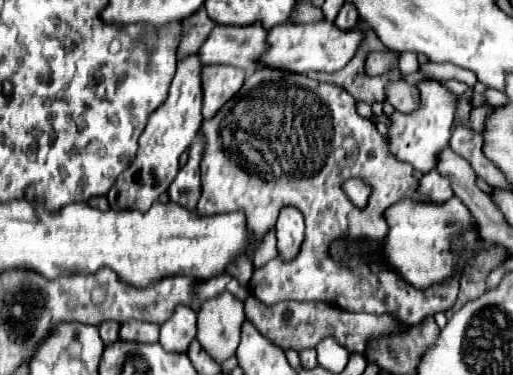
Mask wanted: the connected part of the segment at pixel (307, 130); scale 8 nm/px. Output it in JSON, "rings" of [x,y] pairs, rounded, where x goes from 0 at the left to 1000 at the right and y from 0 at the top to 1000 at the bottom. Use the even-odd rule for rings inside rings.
{"rings":[[[503,184],[495,189],[487,205],[480,205],[472,237],[464,253],[456,253],[441,280],[433,280],[433,291],[417,307],[417,317],[405,317],[394,328],[394,355],[402,365],[402,392],[398,392],[398,413],[394,413],[394,440],[390,440],[390,472],[394,472],[394,515],[390,515],[390,531],[386,531],[386,552],[382,552],[382,568],[386,573],[425,573],[425,568],[452,568],[452,563],[476,563],[480,573],[480,595],[483,595],[483,616],[487,627],[495,632],[499,648],[511,648],[515,627],[534,605],[534,589],[542,584],[542,568],[550,552],[577,552],[589,563],[595,589],[595,637],[589,648],[585,675],[577,683],[573,696],[565,701],[554,701],[546,685],[536,685],[526,693],[511,717],[499,717],[483,765],[487,765],[487,781],[495,792],[503,792],[505,803],[511,803],[515,813],[536,813],[538,808],[554,803],[581,803],[581,805],[612,805],[612,803],[635,803],[643,813],[659,813],[663,824],[674,824],[674,829],[686,829],[686,835],[725,835],[725,840],[745,840],[745,835],[760,835],[768,845],[776,845],[776,856],[784,856],[784,867],[811,867],[819,861],[827,845],[834,840],[850,840],[854,829],[869,829],[885,813],[889,803],[889,787],[893,787],[893,755],[897,755],[897,733],[885,733],[877,739],[877,749],[862,749],[854,760],[838,760],[838,771],[807,771],[799,765],[791,749],[784,749],[784,739],[776,739],[776,728],[768,728],[768,717],[745,707],[745,696],[737,696],[737,659],[745,659],[745,637],[752,637],[752,621],[756,621],[756,600],[752,600],[752,584],[749,584],[749,563],[776,541],[780,531],[803,531],[803,536],[842,536],[834,525],[827,525],[823,515],[815,515],[815,477],[807,472],[807,451],[803,440],[795,435],[784,435],[776,429],[760,403],[756,403],[756,387],[752,387],[752,365],[741,360],[733,349],[733,333],[710,312],[702,312],[694,301],[694,264],[686,253],[678,253],[667,232],[659,227],[647,227],[647,221],[620,221],[596,200],[569,200],[569,195],[554,195],[554,189],[534,189],[534,184]],[[674,376],[690,376],[694,381],[694,408],[667,408],[671,403],[671,381]],[[682,472],[698,472],[698,477],[710,477],[713,488],[725,493],[725,520],[721,520],[721,536],[717,536],[717,552],[713,557],[694,557],[678,525],[671,520],[667,509],[667,488]],[[655,637],[678,637],[674,648],[674,669],[667,680],[663,696],[651,696],[647,680],[643,680],[643,648],[651,648]]]}

